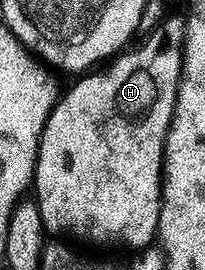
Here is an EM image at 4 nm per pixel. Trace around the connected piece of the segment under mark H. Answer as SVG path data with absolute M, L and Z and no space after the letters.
M165 17L153 34L140 40L144 42L137 41L131 48L115 55L103 68L77 77L80 79L65 94L63 91L59 95L40 137L34 175L34 201L49 235L81 238L96 246L125 246L132 250L128 252L143 251L157 241L164 152L168 129L176 112L180 73L184 71L185 25L183 17Z

